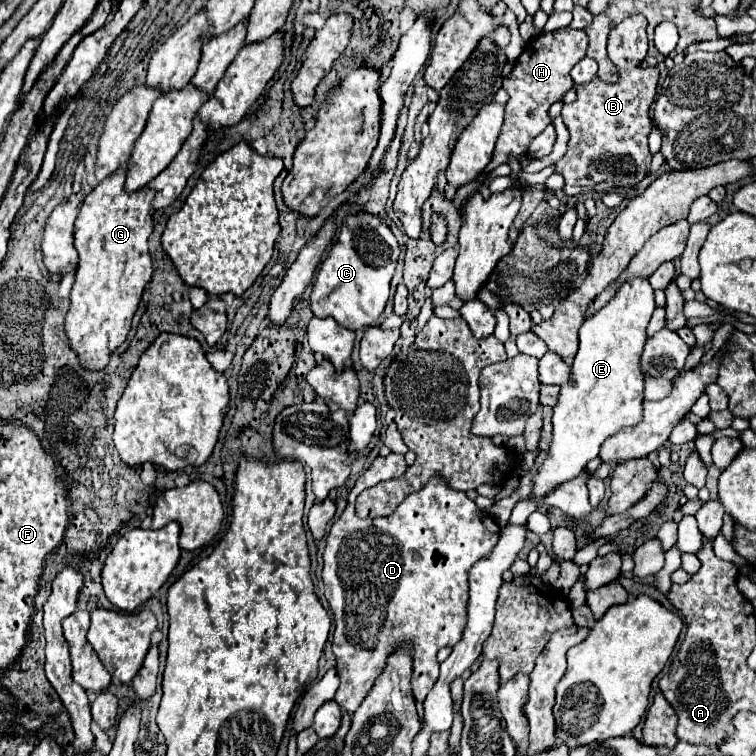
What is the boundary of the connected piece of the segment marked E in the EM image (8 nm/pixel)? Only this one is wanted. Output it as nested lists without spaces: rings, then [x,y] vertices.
[[[628,278],[616,292],[616,298],[612,298],[602,310],[592,314],[580,328],[580,350],[572,364],[572,374],[568,384],[560,386],[560,398],[554,406],[554,438],[548,450],[548,460],[540,468],[538,476],[534,478],[532,494],[542,496],[548,494],[554,486],[572,480],[578,476],[586,464],[592,458],[598,458],[598,450],[602,442],[630,426],[638,426],[642,422],[642,402],[644,402],[644,376],[640,370],[640,354],[646,342],[646,326],[652,318],[656,304],[654,304],[654,290],[648,282],[648,278]]]

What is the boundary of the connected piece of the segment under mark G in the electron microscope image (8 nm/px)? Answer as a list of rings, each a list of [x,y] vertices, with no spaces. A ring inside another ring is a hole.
[[[126,168],[106,176],[84,200],[78,220],[76,220],[76,250],[80,254],[76,268],[76,282],[70,292],[70,310],[66,314],[66,334],[70,338],[72,350],[80,354],[84,366],[92,370],[102,370],[108,364],[108,356],[118,348],[132,326],[132,316],[138,308],[142,292],[152,278],[152,258],[148,254],[148,236],[152,234],[152,202],[156,190],[142,186],[134,192],[124,188]]]

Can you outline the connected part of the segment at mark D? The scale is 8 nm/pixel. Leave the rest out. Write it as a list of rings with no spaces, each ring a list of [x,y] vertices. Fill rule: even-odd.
[[[388,454],[386,458],[378,456],[372,466],[358,478],[356,486],[350,490],[348,506],[344,514],[332,524],[326,550],[324,550],[324,568],[322,568],[322,582],[324,582],[324,596],[334,612],[334,640],[332,650],[336,654],[336,668],[340,670],[340,688],[336,692],[336,702],[346,710],[354,712],[362,700],[366,698],[368,690],[372,688],[376,676],[384,670],[384,662],[388,654],[396,648],[400,640],[414,640],[414,674],[412,674],[412,690],[416,700],[424,700],[426,694],[432,690],[440,664],[436,662],[436,654],[444,646],[456,646],[460,642],[462,632],[466,628],[466,606],[468,606],[468,570],[480,562],[482,558],[490,556],[498,544],[500,526],[490,516],[482,512],[474,500],[466,496],[462,490],[454,490],[448,486],[444,476],[432,476],[422,490],[406,496],[406,500],[394,510],[394,514],[386,518],[362,520],[354,512],[356,496],[376,486],[382,480],[402,476],[406,470],[404,456]]]

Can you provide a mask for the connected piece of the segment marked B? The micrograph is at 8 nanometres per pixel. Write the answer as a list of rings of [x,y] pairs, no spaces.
[[[636,14],[620,22],[612,28],[608,38],[608,56],[610,60],[620,68],[620,82],[618,84],[606,84],[594,78],[588,86],[576,86],[578,98],[576,102],[568,104],[562,112],[562,120],[570,132],[568,150],[566,154],[554,164],[556,172],[564,176],[564,192],[568,196],[578,196],[582,192],[596,192],[604,194],[618,188],[634,188],[638,182],[642,182],[648,174],[652,154],[648,150],[648,132],[652,128],[650,120],[650,106],[654,104],[658,96],[658,68],[640,68],[638,64],[644,60],[648,52],[648,38],[646,34],[647,20],[644,16]]]

